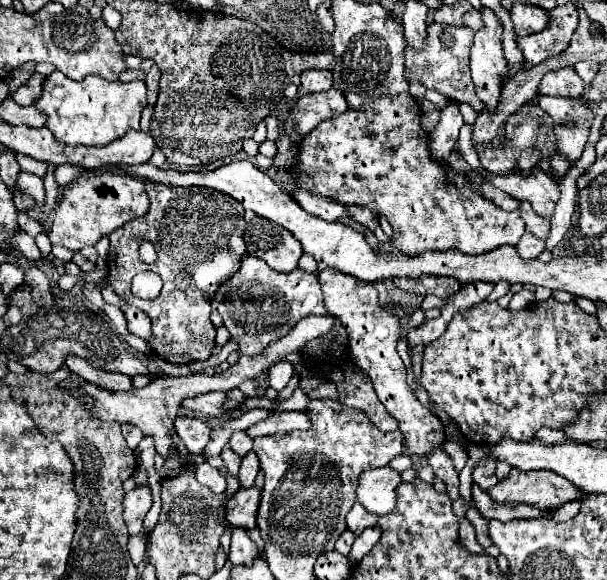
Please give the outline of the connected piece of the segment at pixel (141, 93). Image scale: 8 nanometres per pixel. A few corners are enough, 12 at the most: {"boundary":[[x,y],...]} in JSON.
{"boundary":[[55,70],[33,106],[57,142],[107,146],[139,130],[143,80]]}

